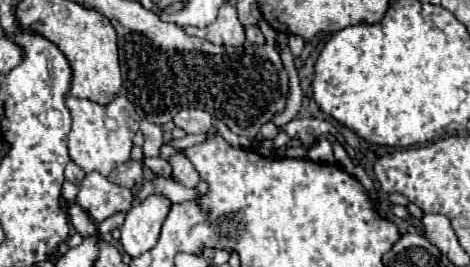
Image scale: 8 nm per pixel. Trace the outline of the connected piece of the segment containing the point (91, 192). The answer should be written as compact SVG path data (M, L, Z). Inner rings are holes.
M88 173L80 183L76 201L94 221L100 223L106 217L132 207L132 189L110 183L100 173Z

